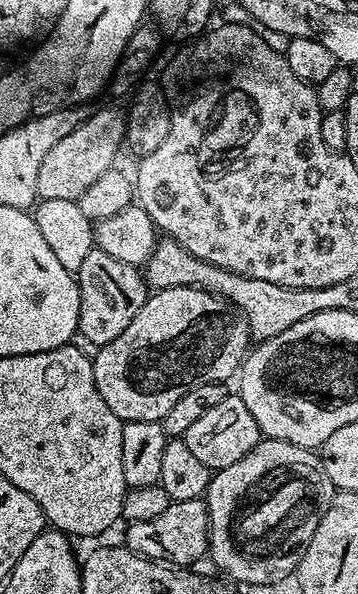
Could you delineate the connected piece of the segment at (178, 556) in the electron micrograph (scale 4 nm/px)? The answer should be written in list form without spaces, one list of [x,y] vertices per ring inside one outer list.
[[[203,498],[169,502],[165,513],[150,521],[134,522],[126,528],[125,546],[136,555],[173,566],[192,567],[207,554],[208,506]]]

